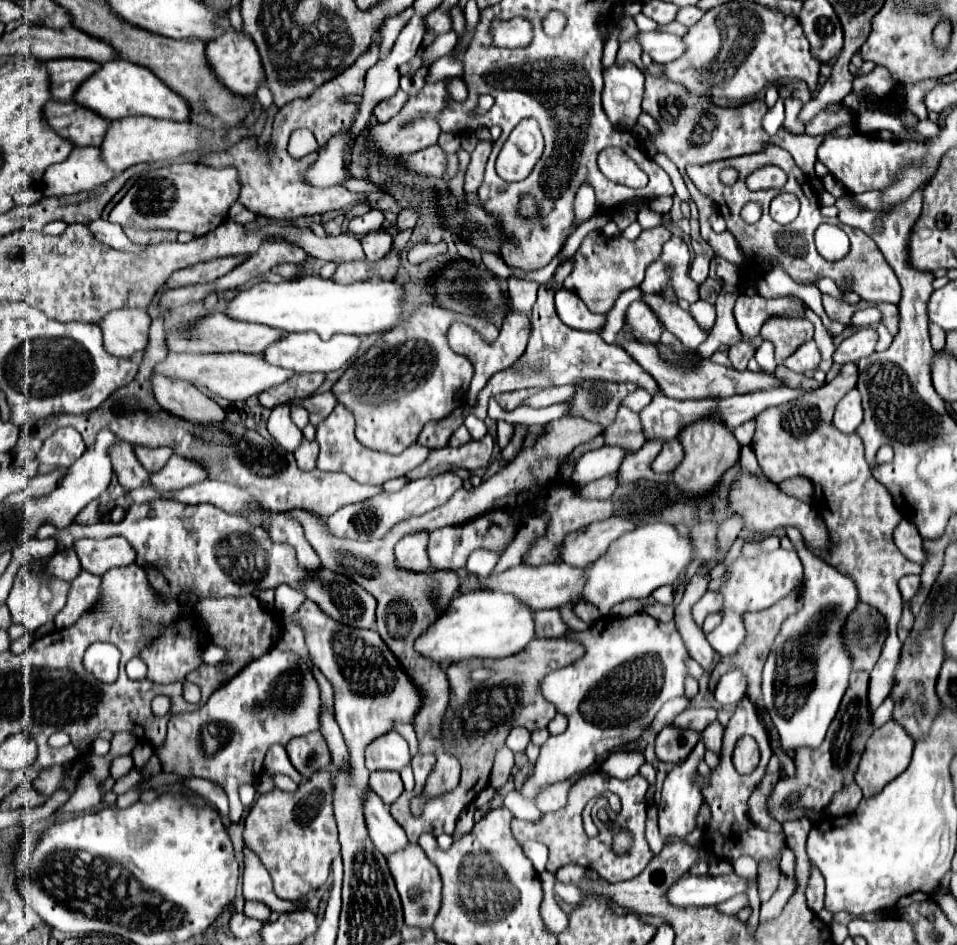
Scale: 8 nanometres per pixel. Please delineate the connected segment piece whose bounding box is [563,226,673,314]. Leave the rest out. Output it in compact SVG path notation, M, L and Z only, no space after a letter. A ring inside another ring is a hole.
M657 226L651 230L643 230L637 240L627 238L607 238L601 230L589 232L583 240L581 248L573 256L573 270L563 286L575 292L589 310L599 310L599 314L607 314L621 292L641 286L645 268L659 258L663 244L671 238L671 230L665 226Z

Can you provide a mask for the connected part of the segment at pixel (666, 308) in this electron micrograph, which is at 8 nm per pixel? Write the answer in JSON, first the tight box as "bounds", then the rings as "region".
{"bounds":[643,294,707,350],"region":[[[643,294],[643,302],[647,302],[653,308],[653,312],[659,316],[663,326],[671,334],[675,334],[685,348],[695,350],[707,338],[707,332],[701,330],[701,326],[695,322],[690,312],[681,309],[678,303],[651,294]]]}

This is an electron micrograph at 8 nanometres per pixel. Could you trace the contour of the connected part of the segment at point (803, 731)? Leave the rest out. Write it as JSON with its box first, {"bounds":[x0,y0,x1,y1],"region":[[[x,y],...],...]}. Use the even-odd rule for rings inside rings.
{"bounds":[761,526,859,752],"region":[[[789,526],[787,536],[805,568],[803,606],[783,622],[765,662],[761,684],[763,706],[781,734],[785,752],[803,746],[817,748],[823,742],[829,724],[839,710],[841,698],[849,688],[853,656],[847,652],[845,624],[859,604],[859,592],[851,576],[815,556],[805,546],[797,528]]]}

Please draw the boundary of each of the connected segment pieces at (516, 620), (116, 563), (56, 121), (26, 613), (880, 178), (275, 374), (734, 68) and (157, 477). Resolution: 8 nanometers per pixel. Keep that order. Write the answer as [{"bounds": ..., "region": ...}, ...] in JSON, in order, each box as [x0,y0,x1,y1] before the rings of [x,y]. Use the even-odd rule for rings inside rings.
[{"bounds":[415,590,535,662],"region":[[[473,590],[453,598],[451,608],[415,642],[415,650],[439,662],[459,662],[465,658],[507,658],[521,652],[535,640],[533,610],[511,594]]]},{"bounds":[73,536,136,576],"region":[[[111,536],[105,540],[81,538],[73,544],[83,570],[103,576],[111,568],[127,566],[136,560],[136,552],[123,536]]]},{"bounds":[45,100,111,146],"region":[[[51,100],[45,106],[49,126],[75,146],[101,146],[111,122],[97,112],[77,104]]]},{"bounds":[7,564,69,632],"region":[[[27,564],[17,572],[13,590],[9,592],[9,598],[7,598],[11,622],[25,626],[27,632],[35,632],[39,626],[51,622],[55,618],[55,614],[59,612],[59,608],[63,608],[65,598],[67,598],[69,584],[63,580],[51,580],[49,584],[53,588],[55,598],[51,604],[43,604],[39,600],[41,582],[43,582],[43,578]]]},{"bounds":[817,132,925,194],"region":[[[857,132],[850,138],[828,138],[818,148],[817,159],[823,162],[837,180],[841,180],[851,194],[879,190],[891,182],[895,170],[919,162],[925,154],[921,142],[885,141]]]},{"bounds":[155,352,295,402],"region":[[[171,352],[163,364],[155,366],[155,372],[161,372],[171,378],[181,378],[191,384],[201,384],[209,388],[213,394],[231,402],[243,402],[253,394],[257,396],[263,390],[275,388],[295,376],[289,368],[267,364],[267,360],[263,360],[263,354],[175,354]]]},{"bounds":[665,2,821,100],"region":[[[727,2],[705,12],[703,20],[691,26],[689,34],[685,36],[687,52],[665,66],[665,76],[673,82],[683,84],[693,94],[711,96],[711,98],[729,98],[729,100],[743,100],[751,94],[757,94],[765,84],[779,82],[783,78],[799,78],[809,84],[809,90],[815,90],[821,62],[811,56],[809,40],[803,36],[803,28],[797,20],[779,16],[759,4],[753,2]]]},{"bounds":[151,454,207,490],"region":[[[177,454],[171,456],[161,472],[151,474],[151,484],[157,490],[179,490],[203,480],[207,480],[207,466],[201,460],[191,460]]]}]

